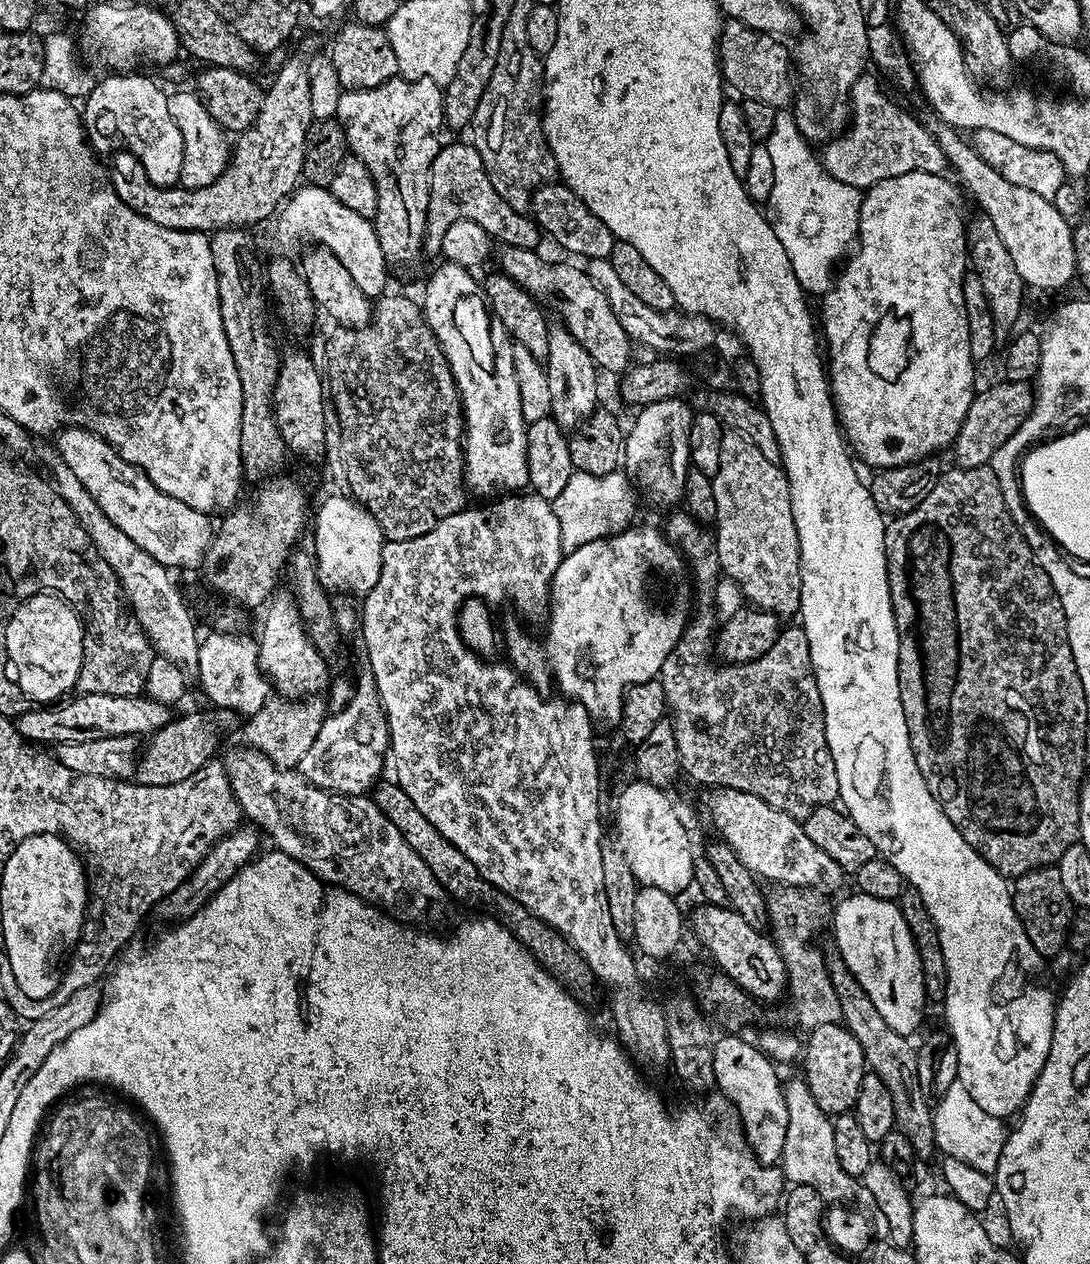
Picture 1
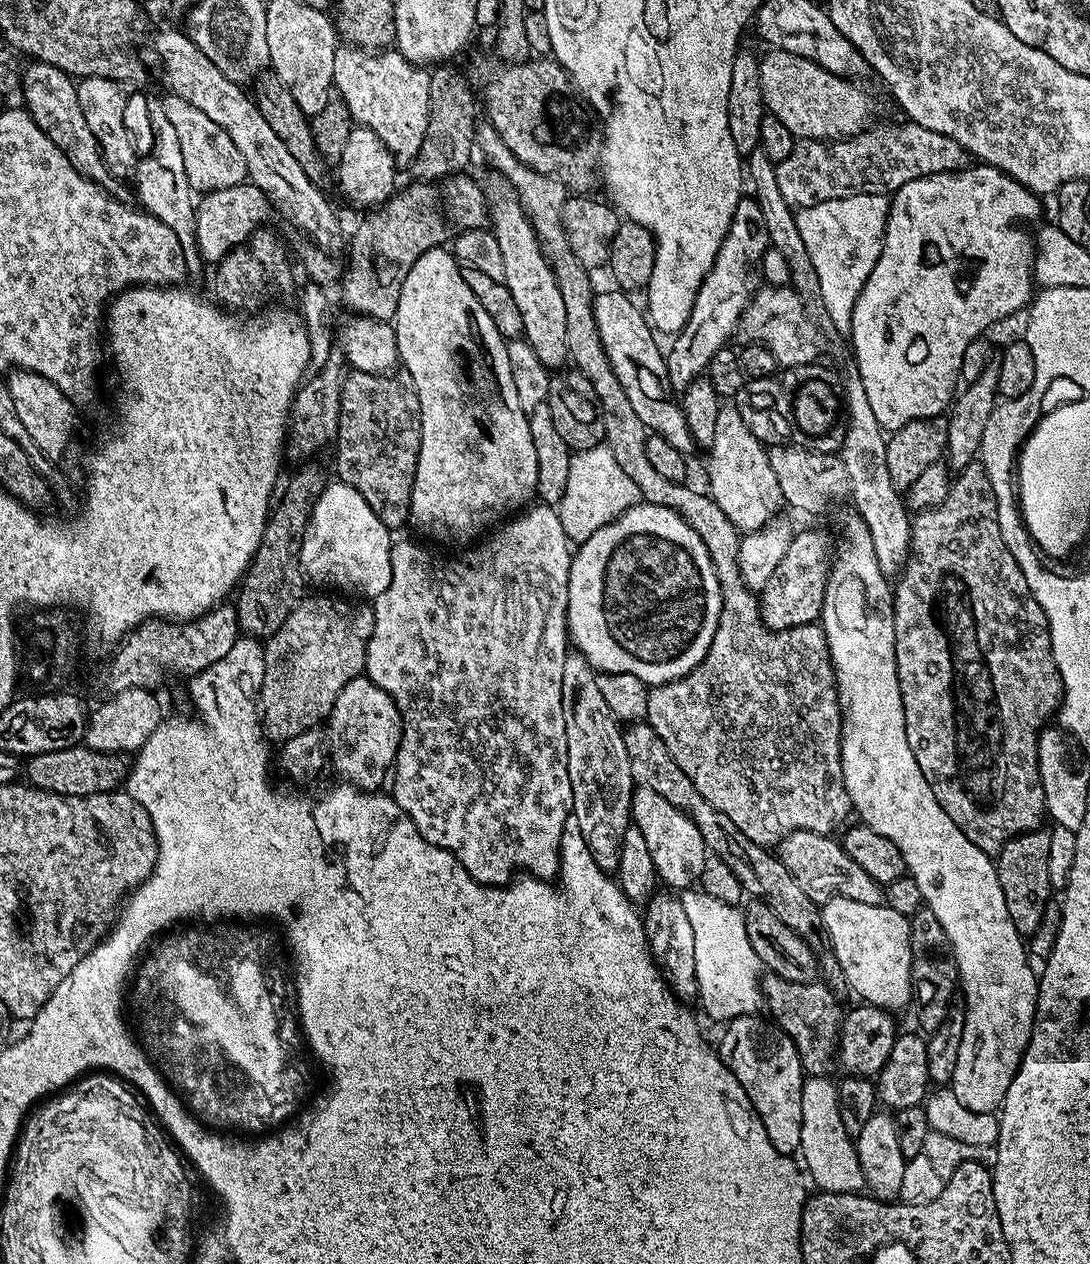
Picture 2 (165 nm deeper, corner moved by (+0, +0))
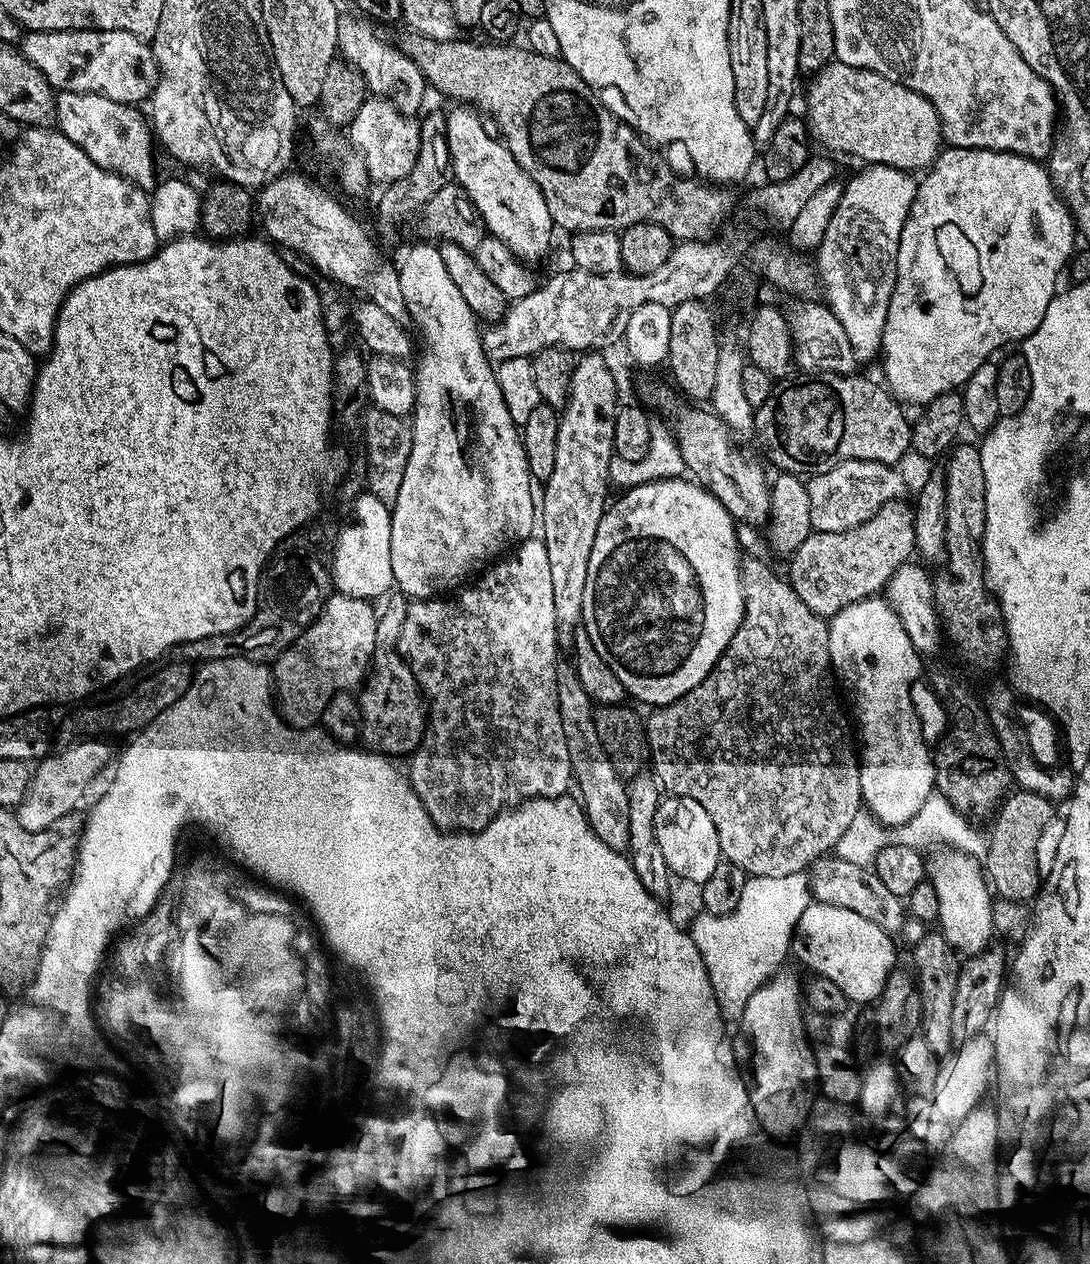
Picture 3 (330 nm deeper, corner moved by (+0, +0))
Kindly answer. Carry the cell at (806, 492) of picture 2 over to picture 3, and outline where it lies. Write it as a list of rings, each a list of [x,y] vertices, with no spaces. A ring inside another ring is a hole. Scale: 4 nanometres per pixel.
[[[844,460],[834,467],[817,471],[817,476],[807,481],[810,500],[810,522],[818,532],[845,532],[870,519],[883,504],[890,500],[901,499],[905,494],[904,480],[896,473],[895,467],[877,460]]]

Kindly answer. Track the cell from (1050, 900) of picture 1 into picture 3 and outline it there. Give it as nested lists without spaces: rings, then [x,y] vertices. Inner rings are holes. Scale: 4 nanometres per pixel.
[[[1016,790],[1005,795],[1002,803],[995,809],[996,821],[992,824],[992,833],[986,836],[988,857],[984,860],[984,868],[988,871],[986,879],[991,891],[997,897],[1023,902],[1035,901],[1036,894],[1042,887],[1035,851],[1038,838],[1042,837],[1043,828],[1054,818],[1052,808],[1054,808],[1053,801],[1046,797]]]

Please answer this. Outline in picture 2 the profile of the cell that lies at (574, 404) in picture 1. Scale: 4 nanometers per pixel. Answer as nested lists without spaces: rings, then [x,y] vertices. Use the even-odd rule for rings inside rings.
[[[492,174],[488,184],[483,185],[484,197],[488,203],[490,213],[490,231],[497,239],[498,247],[502,250],[502,261],[505,270],[504,284],[510,290],[518,311],[522,314],[522,326],[524,327],[523,339],[538,354],[538,362],[550,370],[560,370],[569,363],[568,346],[566,342],[566,305],[562,302],[562,293],[558,291],[558,278],[554,278],[554,270],[544,257],[540,249],[540,239],[532,225],[532,219],[526,214],[514,186],[505,176]]]

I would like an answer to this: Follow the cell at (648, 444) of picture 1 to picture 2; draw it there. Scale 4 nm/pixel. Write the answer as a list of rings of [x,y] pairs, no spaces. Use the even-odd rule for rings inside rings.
[[[741,195],[714,266],[708,271],[694,298],[690,318],[684,329],[675,333],[673,340],[676,341],[672,349],[667,349],[666,370],[673,393],[682,394],[690,382],[701,379],[707,373],[708,364],[715,354],[735,337],[741,314],[748,309],[748,303],[762,287],[764,257],[771,248],[772,239],[770,230],[766,230],[766,218],[762,218],[762,206],[754,195]]]

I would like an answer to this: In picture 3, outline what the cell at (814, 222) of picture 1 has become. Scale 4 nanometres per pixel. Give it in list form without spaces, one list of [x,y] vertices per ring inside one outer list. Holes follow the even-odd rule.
[[[874,164],[861,169],[852,181],[843,185],[844,193],[830,218],[825,237],[814,252],[823,299],[834,318],[842,322],[842,330],[846,330],[858,362],[881,355],[886,314],[896,281],[898,242],[917,186],[917,181],[900,168]]]

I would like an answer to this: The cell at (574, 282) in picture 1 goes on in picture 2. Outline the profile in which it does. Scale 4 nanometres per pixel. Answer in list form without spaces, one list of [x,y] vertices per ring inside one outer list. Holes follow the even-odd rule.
[[[597,291],[592,301],[594,320],[598,322],[598,334],[602,338],[606,356],[614,366],[614,374],[618,374],[618,382],[622,382],[622,390],[626,390],[626,398],[630,398],[634,411],[638,418],[642,418],[649,433],[666,438],[666,442],[670,442],[674,450],[685,454],[691,453],[694,445],[690,426],[686,426],[684,411],[672,397],[673,390],[666,370],[666,356],[662,348],[660,352],[659,346],[656,345],[654,329],[641,305],[639,308],[628,297],[631,295],[627,291],[615,291]]]

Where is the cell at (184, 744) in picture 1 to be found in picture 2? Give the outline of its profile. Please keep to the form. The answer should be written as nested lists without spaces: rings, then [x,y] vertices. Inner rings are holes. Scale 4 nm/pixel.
[[[77,746],[74,748],[67,748],[66,750],[58,750],[57,752],[47,752],[46,754],[38,754],[37,756],[31,757],[26,764],[26,772],[28,768],[28,777],[26,777],[27,783],[34,788],[40,788],[44,792],[57,792],[60,796],[89,796],[95,792],[111,792],[113,790],[119,789],[121,785],[125,783],[128,779],[128,774],[130,771],[130,764],[123,755],[116,755],[114,753],[104,753],[96,752],[94,749],[87,748],[85,746]]]

